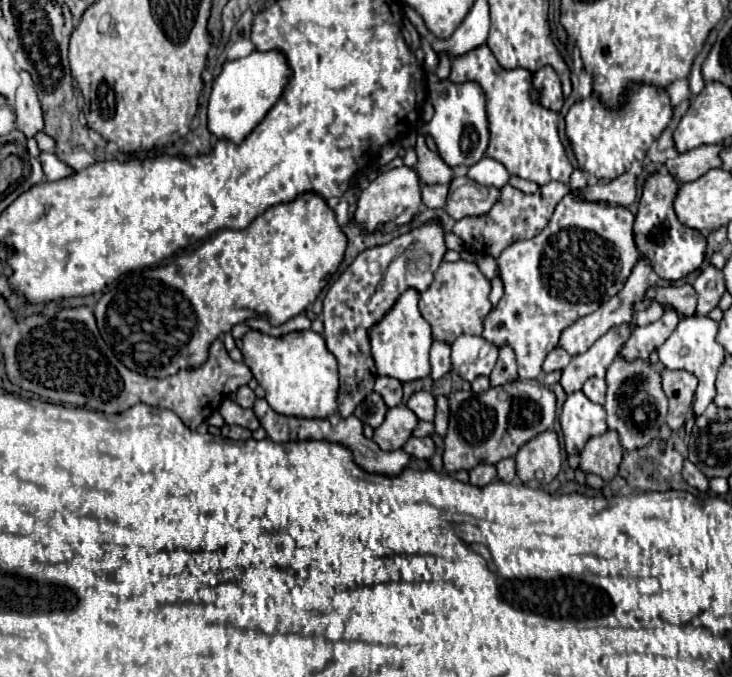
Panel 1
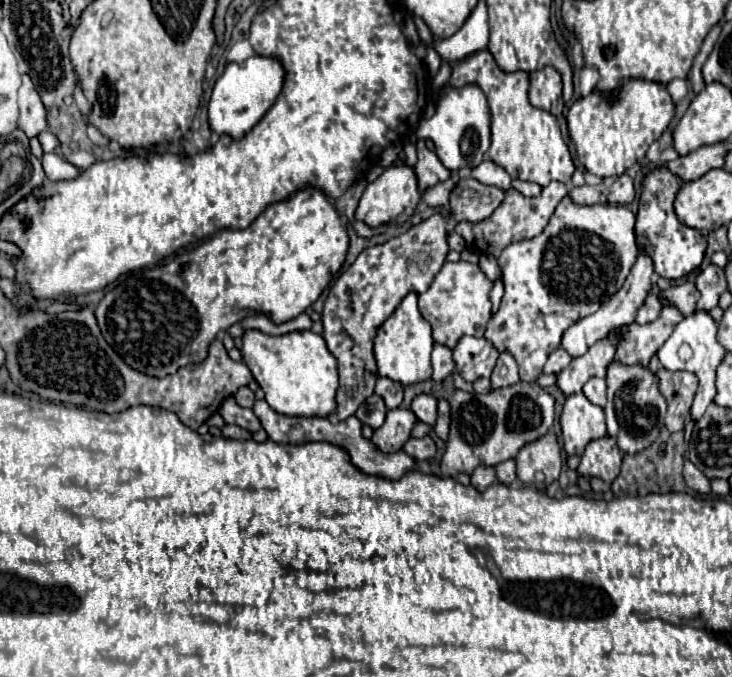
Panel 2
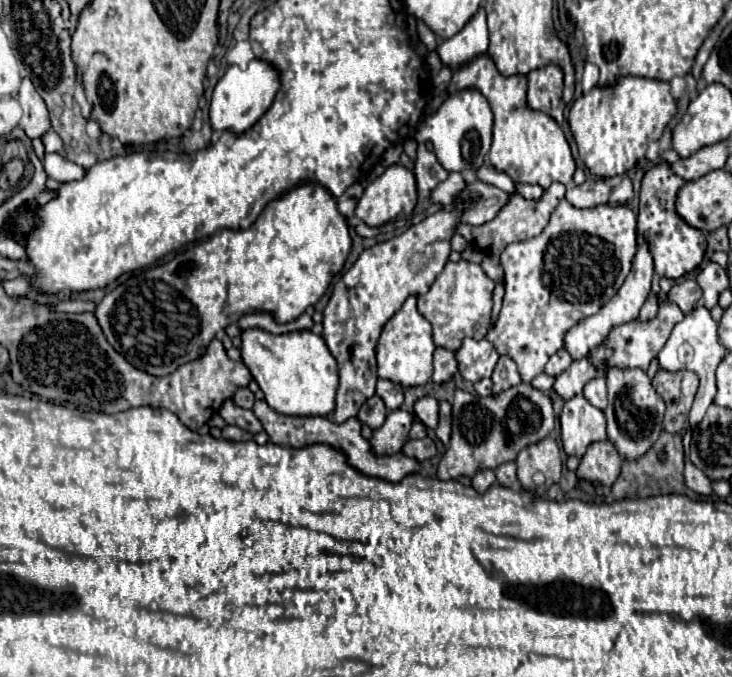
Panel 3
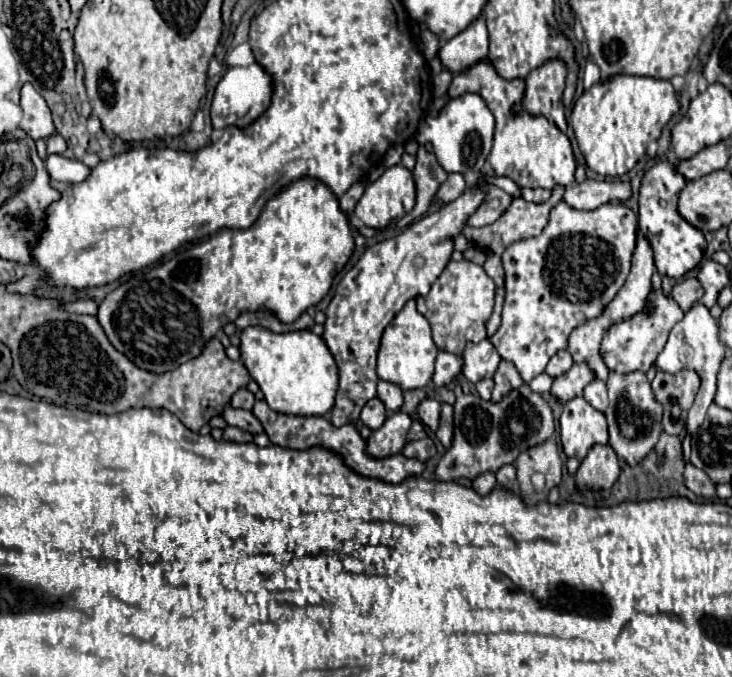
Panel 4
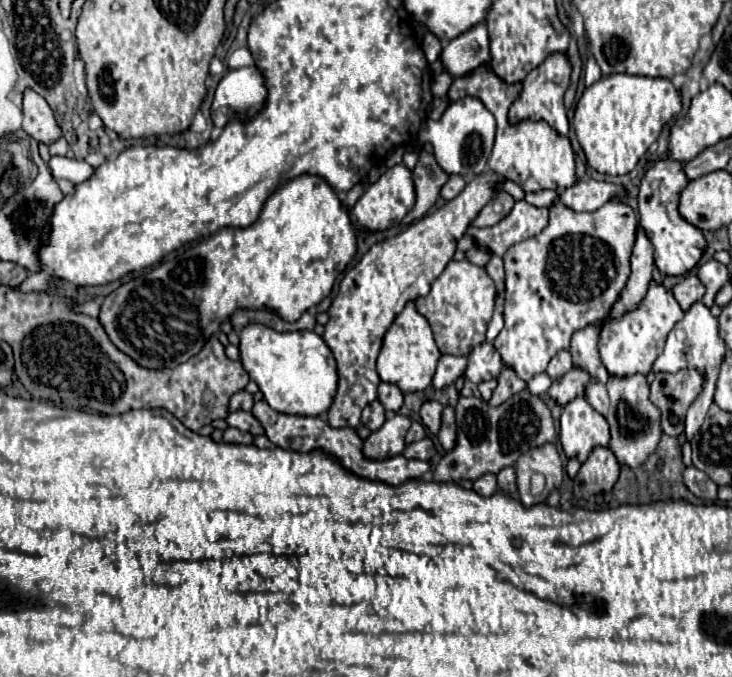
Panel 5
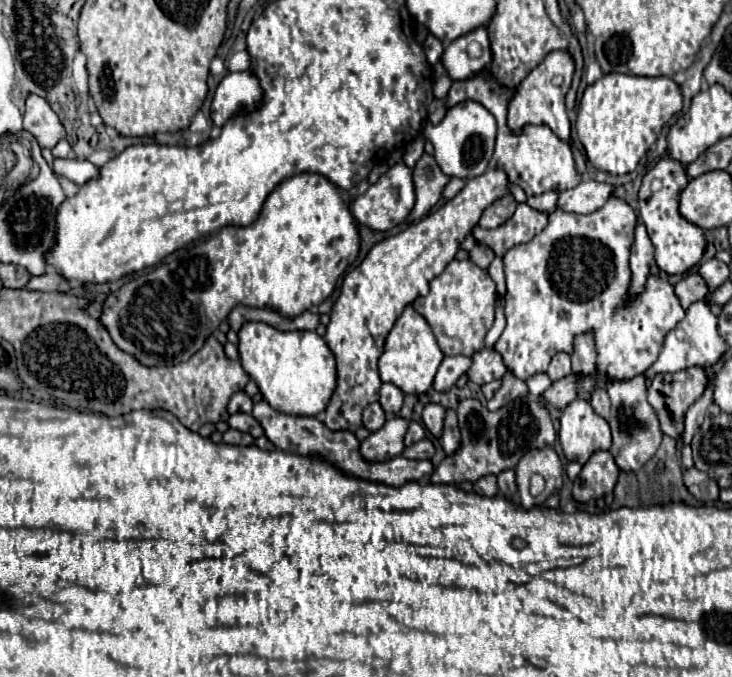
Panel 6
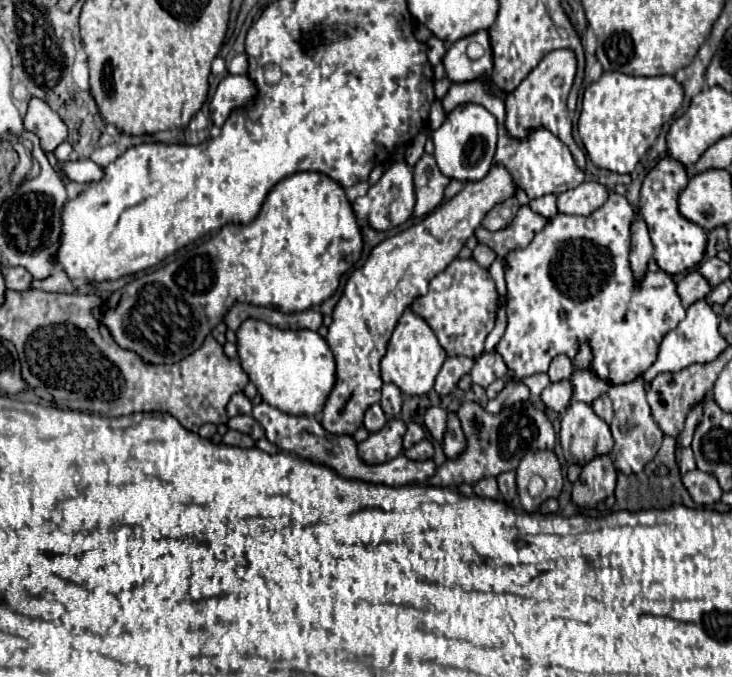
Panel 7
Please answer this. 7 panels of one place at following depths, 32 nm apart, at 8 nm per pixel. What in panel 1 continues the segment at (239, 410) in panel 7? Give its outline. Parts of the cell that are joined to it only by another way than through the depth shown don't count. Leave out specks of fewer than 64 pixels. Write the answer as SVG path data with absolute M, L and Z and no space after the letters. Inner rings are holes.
M240 386L238 392L236 392L236 402L242 406L242 408L252 408L254 406L254 392L248 388L248 386Z

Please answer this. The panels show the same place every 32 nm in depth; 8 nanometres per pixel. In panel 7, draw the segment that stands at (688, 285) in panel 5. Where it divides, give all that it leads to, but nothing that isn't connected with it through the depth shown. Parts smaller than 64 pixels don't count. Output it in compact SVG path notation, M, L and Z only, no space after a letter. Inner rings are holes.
M690 272L684 280L678 282L676 286L676 292L684 304L684 308L688 308L692 302L696 300L702 300L710 294L710 284L704 280L704 276L700 272Z

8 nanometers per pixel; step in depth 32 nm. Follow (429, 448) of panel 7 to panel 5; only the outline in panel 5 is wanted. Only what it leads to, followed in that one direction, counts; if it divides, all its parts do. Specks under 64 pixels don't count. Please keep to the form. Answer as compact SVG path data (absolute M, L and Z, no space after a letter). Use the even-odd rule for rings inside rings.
M424 438L424 440L418 440L418 442L412 442L404 448L402 452L406 458L416 458L416 460L430 460L436 450L434 450L434 444L430 438Z

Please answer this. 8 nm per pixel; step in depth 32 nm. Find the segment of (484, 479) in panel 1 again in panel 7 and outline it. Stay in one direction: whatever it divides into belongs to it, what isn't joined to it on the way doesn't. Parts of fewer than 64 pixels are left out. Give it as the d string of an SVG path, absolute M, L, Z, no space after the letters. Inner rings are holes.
M490 476L490 478L482 478L480 482L476 482L474 484L474 494L476 496L482 496L482 498L498 498L496 478Z

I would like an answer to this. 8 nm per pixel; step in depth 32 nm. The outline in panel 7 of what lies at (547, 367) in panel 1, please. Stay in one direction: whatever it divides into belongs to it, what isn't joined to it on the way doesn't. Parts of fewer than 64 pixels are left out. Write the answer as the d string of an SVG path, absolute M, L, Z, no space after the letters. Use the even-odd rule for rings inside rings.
M556 356L550 364L550 370L548 370L548 376L552 382L560 382L560 380L566 380L572 376L572 364L570 364L570 358L568 356Z

